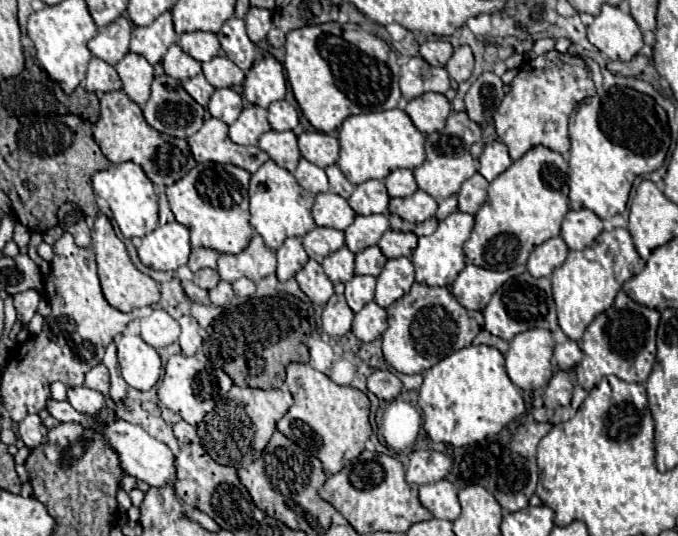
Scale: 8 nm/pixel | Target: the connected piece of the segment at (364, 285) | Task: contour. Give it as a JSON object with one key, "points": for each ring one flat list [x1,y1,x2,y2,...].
{"points":[[355,276,345,284,345,298,353,312,359,312,375,296,375,278,373,276]]}

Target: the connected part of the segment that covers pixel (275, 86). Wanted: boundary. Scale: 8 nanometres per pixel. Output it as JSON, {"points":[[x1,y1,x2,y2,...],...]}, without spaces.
{"points":[[265,54,265,58,255,62,247,72,243,82,243,96,251,104,267,108,271,102,283,100,285,94,287,94,287,82,283,66,271,54]]}

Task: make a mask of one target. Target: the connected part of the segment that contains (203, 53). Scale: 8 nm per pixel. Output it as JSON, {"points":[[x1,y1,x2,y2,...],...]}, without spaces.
{"points":[[189,32,183,34,179,46,199,62,209,62,219,52,219,40,213,32]]}

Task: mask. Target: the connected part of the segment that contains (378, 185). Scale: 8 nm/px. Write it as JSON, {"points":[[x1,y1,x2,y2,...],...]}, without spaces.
{"points":[[367,180,363,184,357,184,355,192,349,198,349,206,361,216,389,214,387,204,389,204,389,194,383,180]]}

